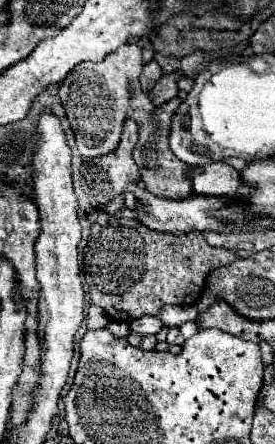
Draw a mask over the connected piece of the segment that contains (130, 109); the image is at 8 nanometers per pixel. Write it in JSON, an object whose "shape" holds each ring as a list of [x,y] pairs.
{"shape":[[[124,45],[120,51],[114,51],[114,53],[110,53],[110,55],[106,55],[104,57],[104,61],[102,61],[102,95],[98,93],[98,97],[94,95],[94,99],[96,99],[96,103],[90,103],[90,107],[86,107],[86,123],[72,123],[72,119],[68,119],[70,121],[70,125],[72,125],[72,131],[74,131],[74,135],[76,133],[88,133],[88,155],[82,155],[84,159],[94,159],[94,157],[102,157],[102,155],[108,155],[108,153],[112,153],[112,151],[116,151],[116,147],[120,145],[120,133],[122,133],[122,127],[124,127],[124,123],[126,123],[126,119],[134,119],[136,123],[138,123],[138,131],[140,131],[140,137],[138,137],[138,143],[136,143],[136,147],[134,147],[134,161],[136,161],[136,165],[140,167],[140,179],[142,179],[142,183],[146,185],[146,191],[148,193],[152,193],[152,195],[156,195],[156,197],[162,197],[162,199],[172,199],[172,201],[182,201],[182,199],[188,199],[188,197],[192,197],[194,195],[194,189],[192,189],[192,165],[188,165],[188,163],[184,163],[184,161],[180,161],[180,159],[176,159],[176,155],[168,149],[168,137],[170,137],[170,121],[172,121],[172,115],[174,115],[174,111],[178,109],[178,105],[180,105],[180,101],[168,101],[168,103],[164,103],[164,105],[160,105],[160,107],[156,107],[154,103],[152,103],[152,99],[150,99],[150,95],[148,93],[144,93],[142,91],[142,87],[140,87],[140,73],[142,73],[142,69],[144,69],[144,63],[142,63],[142,49],[138,47],[138,45]]]}

